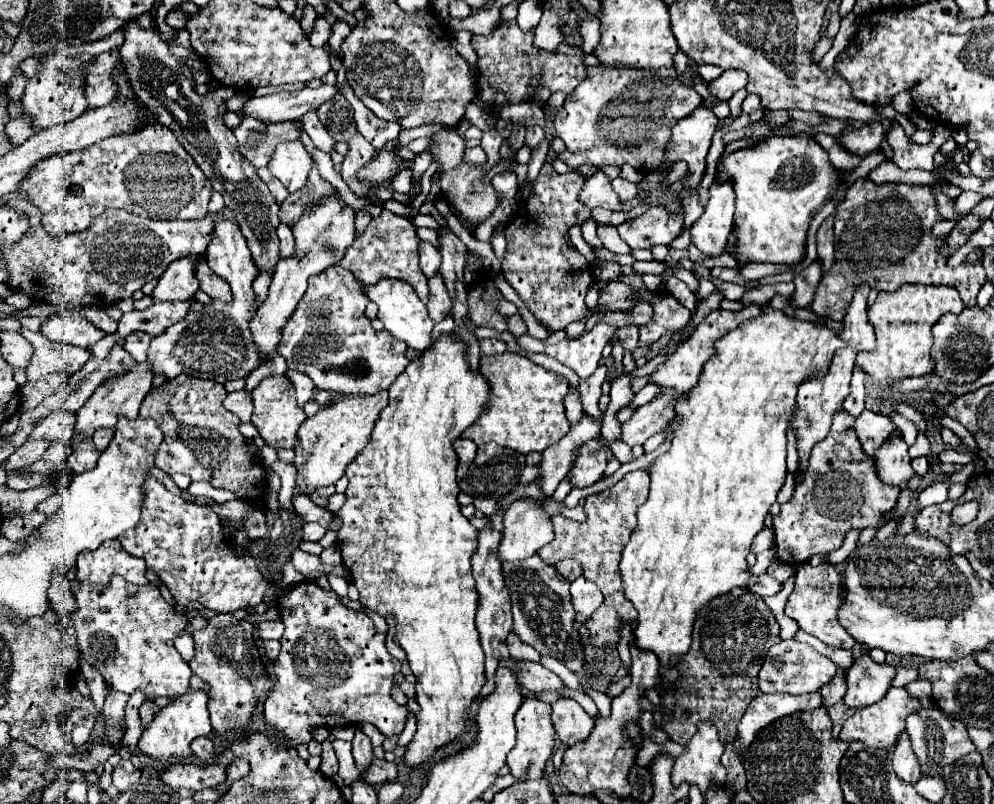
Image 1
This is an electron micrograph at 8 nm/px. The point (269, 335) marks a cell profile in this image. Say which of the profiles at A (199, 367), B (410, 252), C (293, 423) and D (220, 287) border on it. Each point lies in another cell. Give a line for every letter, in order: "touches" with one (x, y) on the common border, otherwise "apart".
A: touches (257, 345)
B: touches (344, 255)
C: touches (263, 380)
D: apart

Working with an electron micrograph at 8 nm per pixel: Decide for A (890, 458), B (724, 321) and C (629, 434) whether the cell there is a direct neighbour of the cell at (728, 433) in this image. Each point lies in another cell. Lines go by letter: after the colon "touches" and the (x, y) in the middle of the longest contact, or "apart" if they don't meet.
A: apart
B: touches (714, 348)
C: touches (674, 409)

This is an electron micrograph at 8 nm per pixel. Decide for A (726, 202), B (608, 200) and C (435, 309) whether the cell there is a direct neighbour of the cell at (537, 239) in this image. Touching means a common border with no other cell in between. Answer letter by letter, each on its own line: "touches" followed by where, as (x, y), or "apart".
A: apart
B: touches (582, 200)
C: apart

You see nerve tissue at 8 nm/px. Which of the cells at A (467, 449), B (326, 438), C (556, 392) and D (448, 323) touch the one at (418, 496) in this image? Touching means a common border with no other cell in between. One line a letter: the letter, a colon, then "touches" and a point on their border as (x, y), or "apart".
A: touches (457, 459)
B: touches (370, 433)
C: touches (487, 401)
D: touches (442, 334)

